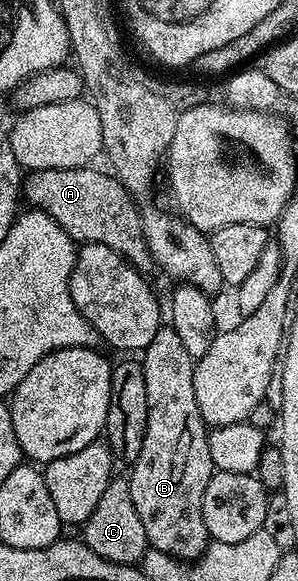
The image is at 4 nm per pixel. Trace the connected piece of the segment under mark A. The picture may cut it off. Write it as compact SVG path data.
M96 166L72 167L71 169L43 169L42 171L31 171L23 179L23 199L30 208L47 213L70 235L78 244L98 243L115 249L125 260L134 267L136 271L149 273L154 270L155 264L149 246L145 240L145 230L141 224L141 211L137 207L138 200L130 195L129 190L117 176L108 170L96 171Z

